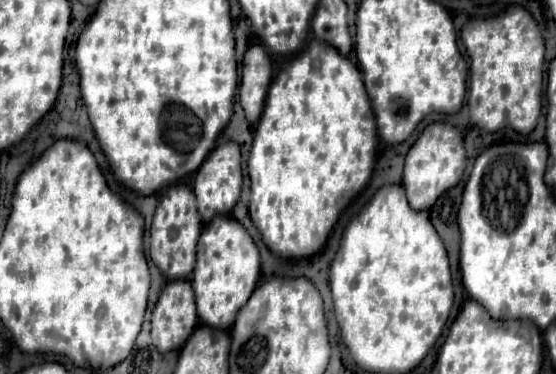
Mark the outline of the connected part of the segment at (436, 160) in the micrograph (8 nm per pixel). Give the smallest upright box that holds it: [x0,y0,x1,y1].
[403,123,465,211]

